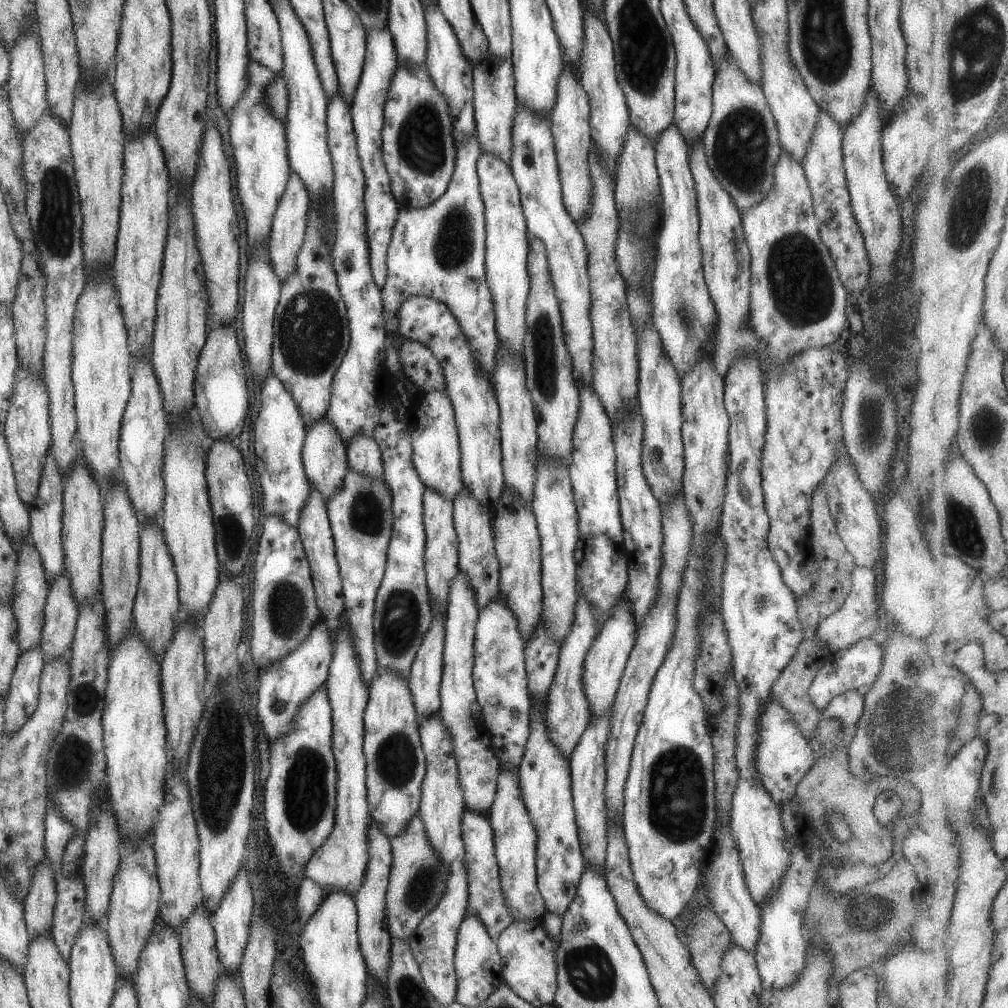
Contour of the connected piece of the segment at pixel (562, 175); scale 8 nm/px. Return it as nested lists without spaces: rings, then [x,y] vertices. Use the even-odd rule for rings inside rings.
[[[564,63],[556,84],[556,100],[548,116],[553,139],[563,206],[574,223],[580,223],[592,201],[592,184],[588,172],[590,151],[589,105],[579,77]]]

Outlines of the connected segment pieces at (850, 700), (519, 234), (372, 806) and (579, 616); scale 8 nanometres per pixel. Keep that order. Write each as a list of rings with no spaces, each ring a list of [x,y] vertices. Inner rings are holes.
[[[859,690],[843,691],[829,700],[827,706],[821,711],[821,718],[834,718],[841,723],[842,731],[853,728],[860,717],[863,708],[863,694]]]
[[[480,154],[476,162],[478,189],[484,204],[485,282],[495,313],[495,332],[500,344],[512,355],[521,357],[525,332],[526,298],[529,281],[526,271],[529,234],[522,213],[520,194],[509,165],[501,159]]]
[[[376,668],[376,675],[368,686],[368,703],[364,710],[364,735],[362,753],[366,760],[366,801],[372,820],[389,837],[396,837],[408,825],[410,818],[418,812],[420,784],[425,772],[424,752],[418,735],[416,714],[408,689],[408,682],[387,669]]]
[[[578,587],[577,592],[578,599],[574,606],[573,624],[563,643],[560,644],[557,666],[546,690],[546,701],[544,702],[544,727],[549,742],[567,760],[569,760],[570,754],[575,748],[579,737],[583,734],[591,716],[588,702],[582,693],[581,673],[585,651],[589,648],[591,641],[597,636],[599,630],[597,628],[599,626],[598,621],[593,616],[589,601],[586,600]]]

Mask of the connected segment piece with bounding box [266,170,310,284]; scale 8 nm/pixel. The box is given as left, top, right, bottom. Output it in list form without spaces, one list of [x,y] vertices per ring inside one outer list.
[[[290,170],[285,190],[283,191],[280,201],[277,203],[266,242],[270,265],[275,276],[279,279],[280,284],[288,276],[291,276],[296,269],[296,256],[303,242],[306,216],[309,208],[309,195],[302,185],[301,179]]]

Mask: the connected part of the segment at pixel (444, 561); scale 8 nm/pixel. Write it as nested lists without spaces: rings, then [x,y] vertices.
[[[425,488],[421,499],[422,521],[425,533],[424,571],[426,587],[437,611],[445,613],[448,605],[449,585],[458,571],[458,538],[452,521],[452,500]]]

